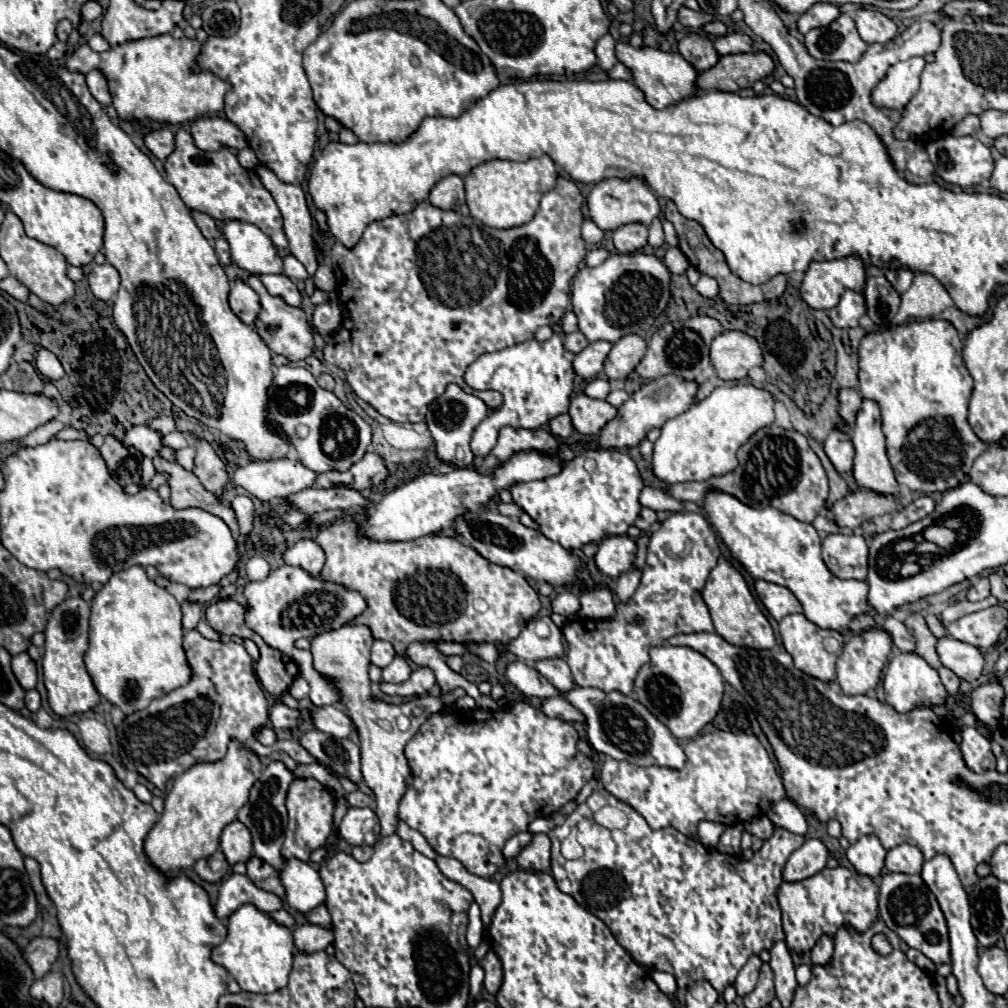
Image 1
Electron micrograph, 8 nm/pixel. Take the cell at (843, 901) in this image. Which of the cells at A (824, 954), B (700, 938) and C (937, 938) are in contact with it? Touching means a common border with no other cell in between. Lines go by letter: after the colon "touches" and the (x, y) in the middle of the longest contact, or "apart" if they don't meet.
A: touches (817, 941)
B: touches (780, 911)
C: touches (877, 900)

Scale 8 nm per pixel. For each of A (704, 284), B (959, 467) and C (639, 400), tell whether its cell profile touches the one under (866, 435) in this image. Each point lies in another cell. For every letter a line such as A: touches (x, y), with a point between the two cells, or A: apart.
A: apart
B: touches (885, 440)
C: apart

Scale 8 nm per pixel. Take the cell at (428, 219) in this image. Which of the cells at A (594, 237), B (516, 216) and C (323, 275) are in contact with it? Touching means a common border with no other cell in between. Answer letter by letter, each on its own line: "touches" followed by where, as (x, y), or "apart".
A: touches (581, 234)
B: touches (517, 225)
C: touches (333, 274)

